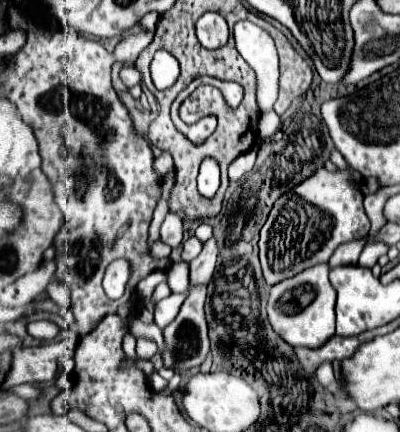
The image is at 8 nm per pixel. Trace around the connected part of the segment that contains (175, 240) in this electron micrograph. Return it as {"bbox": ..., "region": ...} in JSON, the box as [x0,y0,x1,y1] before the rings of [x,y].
{"bbox":[160,213,184,248],"region":[[[168,213],[162,227],[160,227],[160,239],[162,243],[176,248],[183,241],[183,222],[184,218],[177,213]]]}

